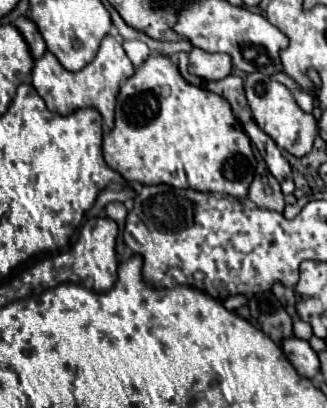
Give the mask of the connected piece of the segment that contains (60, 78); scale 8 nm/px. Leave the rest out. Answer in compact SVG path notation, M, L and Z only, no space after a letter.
M106 36L100 44L96 58L88 66L84 66L80 72L68 72L66 68L62 68L62 64L52 52L46 52L34 64L32 84L36 92L40 94L40 98L46 102L48 110L60 116L68 116L80 108L94 108L102 114L104 124L112 128L114 126L114 106L116 106L116 96L120 92L120 84L132 74L134 74L134 66L128 60L122 44L118 44L112 36Z

